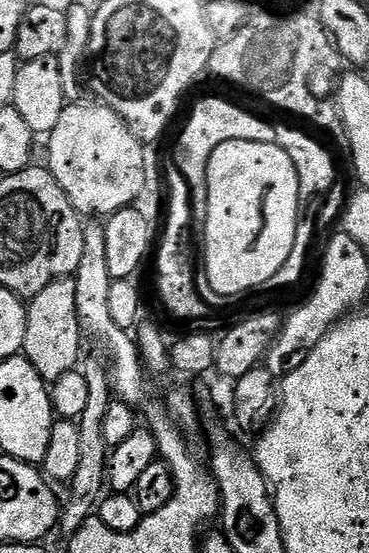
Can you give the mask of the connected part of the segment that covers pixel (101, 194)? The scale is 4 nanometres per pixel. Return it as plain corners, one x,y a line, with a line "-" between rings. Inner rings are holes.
75,101
64,106
61,121
51,130
47,143
46,166
51,176
61,185
80,216
103,215
110,217
122,207
132,206
135,198
143,191
147,183
147,155
144,144
131,132
131,126
118,115
113,108
106,105
90,107
84,101

